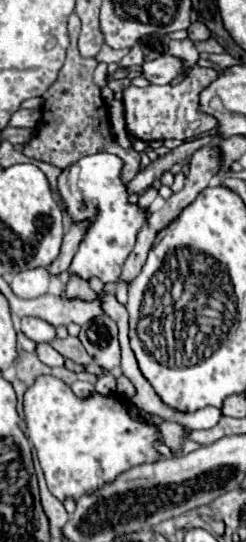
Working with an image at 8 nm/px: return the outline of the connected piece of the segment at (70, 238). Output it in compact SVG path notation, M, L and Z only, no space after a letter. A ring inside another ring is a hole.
M72 222L64 234L64 242L62 242L62 250L58 254L58 258L52 262L50 266L50 274L60 274L64 270L68 270L82 238L84 238L84 230L88 230L88 222L80 222L80 226L76 226L76 222Z

